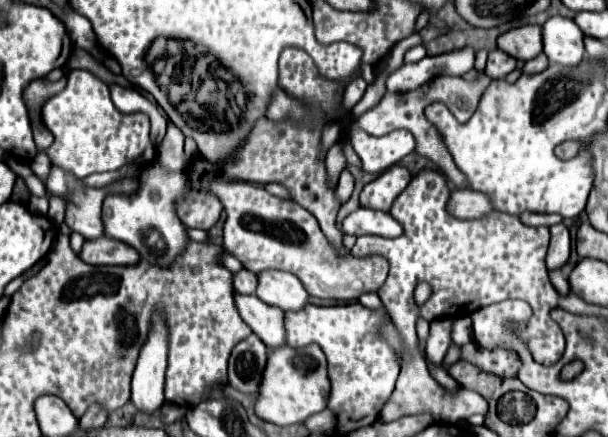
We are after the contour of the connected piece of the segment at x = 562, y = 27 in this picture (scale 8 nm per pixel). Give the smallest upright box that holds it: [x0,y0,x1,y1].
[542,16,584,66]

